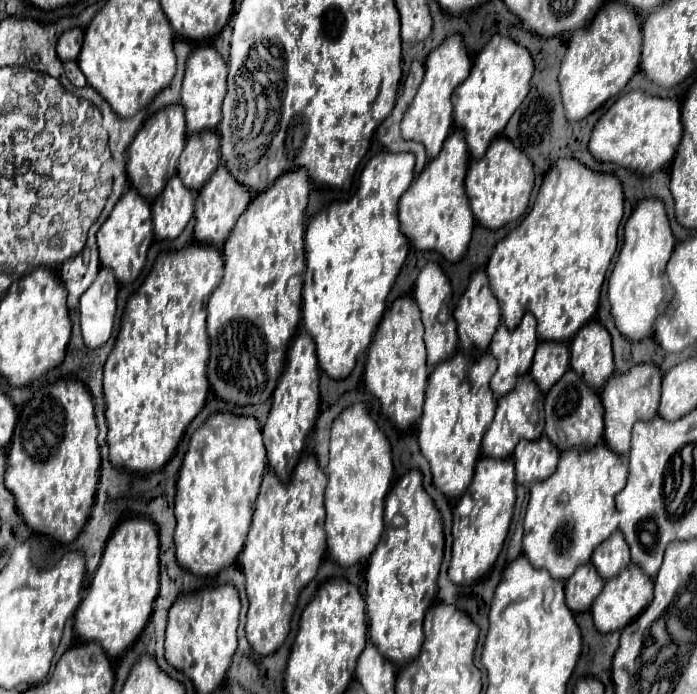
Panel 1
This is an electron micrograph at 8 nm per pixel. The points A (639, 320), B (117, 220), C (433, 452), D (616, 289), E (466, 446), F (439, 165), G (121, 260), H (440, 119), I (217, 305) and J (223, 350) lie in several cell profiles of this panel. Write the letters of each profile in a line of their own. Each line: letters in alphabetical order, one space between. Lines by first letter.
A D
B G
C E
F
H
I J

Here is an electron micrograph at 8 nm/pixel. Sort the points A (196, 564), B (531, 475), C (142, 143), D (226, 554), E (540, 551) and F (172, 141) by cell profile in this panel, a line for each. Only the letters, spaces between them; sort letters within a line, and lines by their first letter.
A D
B
C F
E

